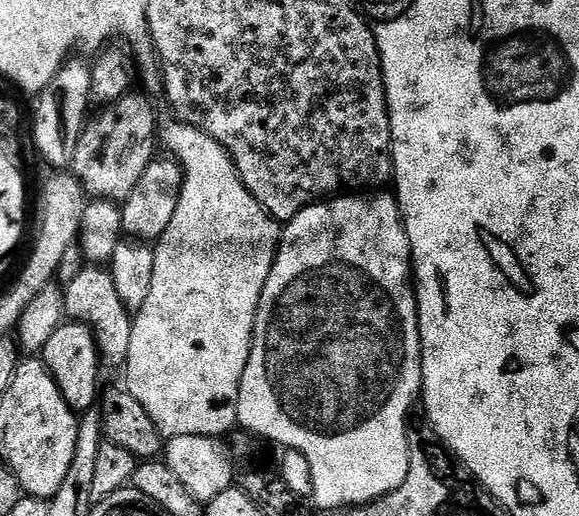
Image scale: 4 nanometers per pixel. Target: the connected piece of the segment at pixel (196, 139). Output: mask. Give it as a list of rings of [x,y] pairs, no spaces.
[[[173,120],[173,123],[169,127],[162,129],[159,134],[160,141],[163,143],[170,155],[176,158],[180,162],[183,172],[185,173],[185,179],[183,180],[183,188],[181,189],[181,195],[179,196],[179,208],[175,208],[175,217],[171,220],[171,224],[167,227],[167,232],[163,232],[163,236],[158,238],[155,243],[155,249],[153,255],[155,256],[155,276],[151,276],[151,288],[147,292],[147,300],[143,304],[141,310],[136,311],[133,318],[133,327],[131,328],[131,348],[127,351],[127,360],[123,367],[123,373],[125,373],[125,382],[123,381],[124,389],[131,392],[131,396],[135,396],[135,400],[139,400],[139,404],[143,404],[143,408],[147,408],[147,416],[151,416],[151,420],[155,420],[155,428],[159,428],[162,439],[168,440],[175,436],[207,436],[208,438],[221,438],[225,436],[232,426],[238,425],[237,420],[237,401],[239,400],[239,384],[243,380],[243,372],[247,368],[247,360],[249,359],[249,353],[251,352],[251,344],[253,343],[253,329],[255,328],[255,320],[257,319],[257,309],[259,308],[259,300],[263,296],[263,288],[267,284],[267,276],[271,276],[271,268],[275,264],[277,259],[277,248],[281,244],[281,232],[283,229],[282,223],[278,222],[276,218],[272,218],[269,215],[269,211],[262,208],[259,204],[259,200],[255,200],[255,196],[251,196],[251,192],[243,184],[243,180],[239,176],[239,172],[235,168],[233,163],[233,157],[229,155],[223,148],[223,144],[219,144],[211,136],[207,136],[199,128],[194,126],[186,126],[184,122],[180,120]]]

